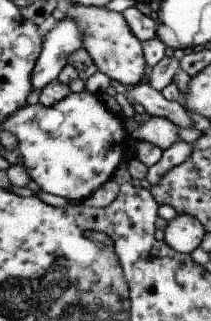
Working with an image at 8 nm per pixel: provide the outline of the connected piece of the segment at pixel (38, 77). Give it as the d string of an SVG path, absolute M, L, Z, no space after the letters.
M75 19L58 21L43 42L41 55L35 60L31 74L33 90L42 90L47 84L58 78L67 65L69 54L83 46L82 35Z

